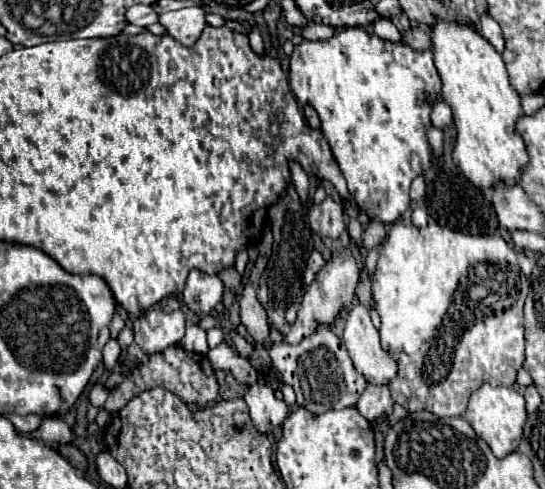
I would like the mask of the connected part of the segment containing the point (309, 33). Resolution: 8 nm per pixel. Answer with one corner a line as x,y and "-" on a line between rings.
310,22
304,30
302,30
302,36
306,38
306,40
328,40
328,38
332,38
334,36
334,28
332,26
322,26
322,24
314,24
314,22

